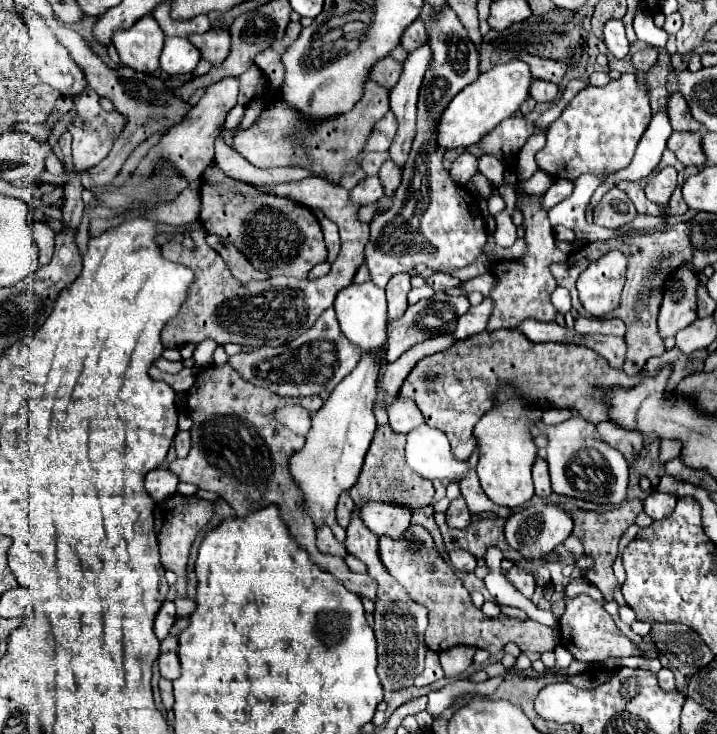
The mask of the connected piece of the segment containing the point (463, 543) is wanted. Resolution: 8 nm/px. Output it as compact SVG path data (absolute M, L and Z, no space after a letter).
M435 513L434 520L439 526L448 552L452 552L452 550L468 550L476 558L484 560L486 550L490 546L496 546L496 548L502 550L506 560L510 560L516 566L524 568L528 574L534 574L536 568L546 566L550 562L552 564L560 562L558 552L550 552L548 556L536 558L536 560L528 560L528 558L520 556L518 550L510 548L506 538L504 538L504 524L506 524L504 518L482 518L482 520L476 520L476 522L472 522L472 526L462 528L462 530L460 528L450 528L443 513Z

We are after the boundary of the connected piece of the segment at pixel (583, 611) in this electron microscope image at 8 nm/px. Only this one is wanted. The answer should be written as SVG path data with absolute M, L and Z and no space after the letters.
M578 594L576 598L564 598L566 612L560 618L560 644L570 650L570 654L580 662L604 662L608 658L626 658L642 656L642 650L626 638L612 616L604 610L604 600L594 600L590 594Z

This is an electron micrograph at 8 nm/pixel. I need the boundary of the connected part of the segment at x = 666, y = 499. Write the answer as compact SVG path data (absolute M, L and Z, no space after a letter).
M650 492L648 498L644 500L644 512L652 518L652 520L662 520L666 516L670 516L674 512L676 506L676 496L672 494L664 494L664 492Z

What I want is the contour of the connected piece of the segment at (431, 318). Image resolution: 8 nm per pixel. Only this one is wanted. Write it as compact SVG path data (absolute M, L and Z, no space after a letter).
M434 294L430 300L420 300L412 306L408 306L408 310L404 312L402 318L398 320L390 320L388 322L388 348L386 348L386 358L388 362L398 360L406 350L410 350L412 346L428 340L428 338L436 338L440 334L448 334L456 328L456 322L462 314L466 314L470 308L470 302L466 296L452 296L452 294Z

